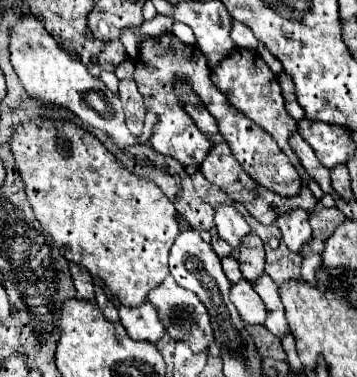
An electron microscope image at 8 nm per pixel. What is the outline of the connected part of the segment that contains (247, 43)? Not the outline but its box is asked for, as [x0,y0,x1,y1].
[231,22,257,50]

